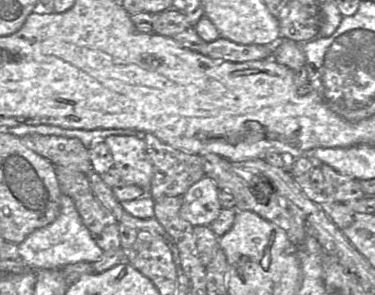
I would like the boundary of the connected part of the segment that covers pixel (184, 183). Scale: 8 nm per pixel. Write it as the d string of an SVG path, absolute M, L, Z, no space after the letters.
M150 133L140 134L147 146L147 153L153 165L150 195L154 200L161 197L182 197L188 189L205 176L202 158L173 148Z

